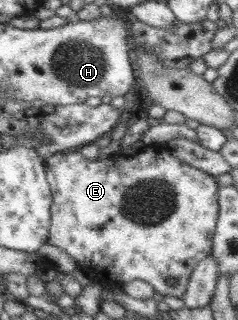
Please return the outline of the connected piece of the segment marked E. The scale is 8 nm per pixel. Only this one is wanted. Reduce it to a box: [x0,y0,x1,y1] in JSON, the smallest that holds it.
[44,148,219,299]

